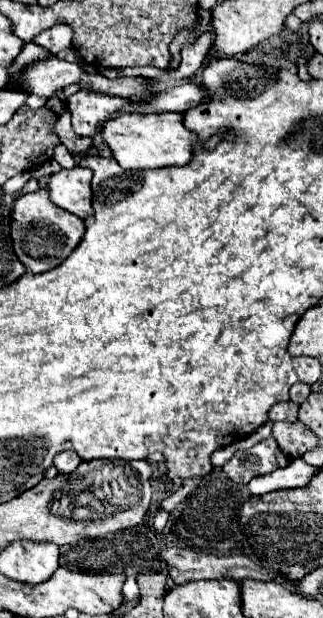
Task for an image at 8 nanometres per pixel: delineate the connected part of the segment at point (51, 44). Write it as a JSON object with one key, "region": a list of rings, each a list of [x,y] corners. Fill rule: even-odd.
{"region":[[[55,24],[53,28],[37,34],[33,38],[33,42],[39,44],[41,48],[45,48],[51,54],[57,54],[59,50],[69,48],[69,44],[71,44],[71,32],[69,32],[69,28],[65,28],[65,24]]]}

